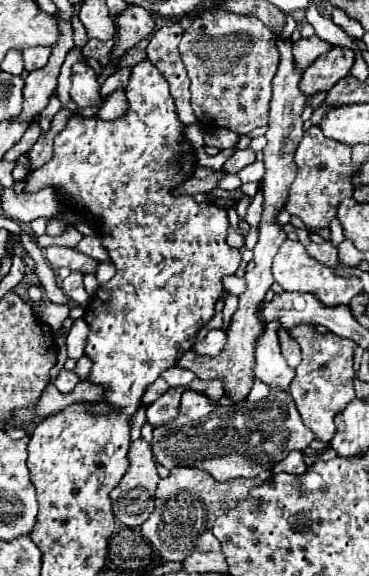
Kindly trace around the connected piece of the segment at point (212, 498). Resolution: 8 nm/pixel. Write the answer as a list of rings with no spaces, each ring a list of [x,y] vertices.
[[[187,466],[171,468],[167,478],[161,478],[157,486],[155,510],[141,526],[143,536],[153,544],[153,548],[161,554],[163,560],[185,560],[191,552],[211,552],[221,550],[221,542],[211,534],[213,520],[227,510],[239,506],[239,502],[249,498],[251,488],[263,484],[271,478],[271,472],[263,472],[255,478],[235,478],[226,482],[219,482],[207,476],[205,470],[195,470]]]

